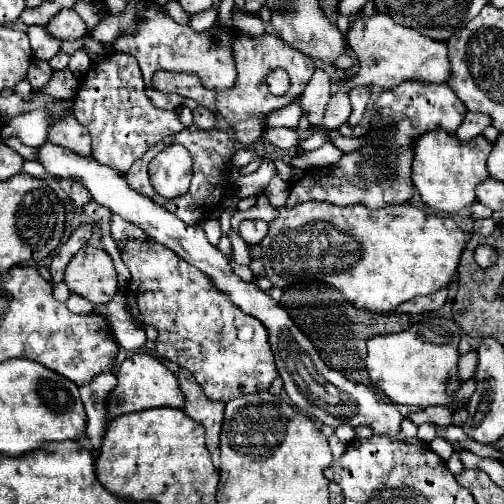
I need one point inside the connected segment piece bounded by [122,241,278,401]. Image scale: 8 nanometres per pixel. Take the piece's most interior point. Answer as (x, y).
(227, 351)

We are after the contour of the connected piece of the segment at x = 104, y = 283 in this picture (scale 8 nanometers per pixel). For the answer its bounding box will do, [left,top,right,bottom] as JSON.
[64,245,118,303]

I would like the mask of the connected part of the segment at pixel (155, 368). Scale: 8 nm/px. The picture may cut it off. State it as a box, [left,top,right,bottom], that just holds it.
[106,351,184,421]

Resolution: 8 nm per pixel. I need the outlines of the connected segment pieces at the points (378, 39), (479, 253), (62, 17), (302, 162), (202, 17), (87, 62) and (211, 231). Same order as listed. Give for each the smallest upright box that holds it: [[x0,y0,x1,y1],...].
[[348,13,450,89],[474,245,498,269],[46,9,88,39],[294,143,344,169],[188,7,216,33],[68,47,92,79],[204,217,220,245]]

